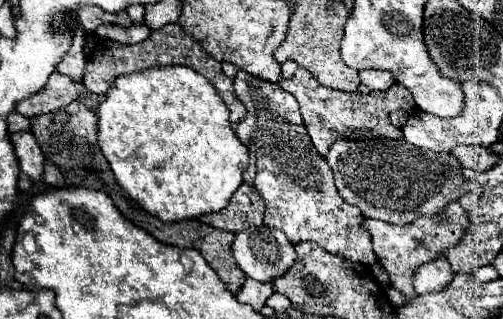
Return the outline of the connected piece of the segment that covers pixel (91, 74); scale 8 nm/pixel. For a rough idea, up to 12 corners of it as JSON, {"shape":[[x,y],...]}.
{"shape":[[180,24],[140,44],[98,40],[84,88],[106,94],[120,74],[180,64],[206,76],[238,124],[246,116],[222,64]]}

